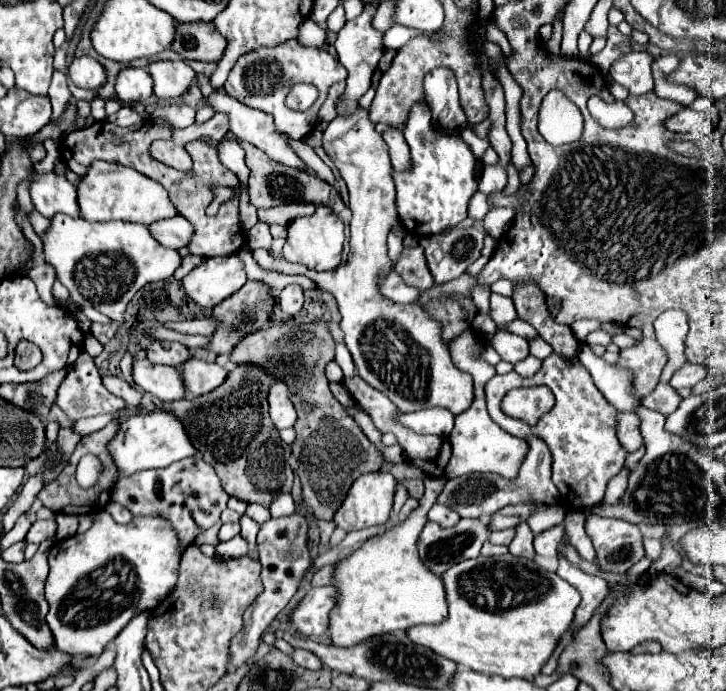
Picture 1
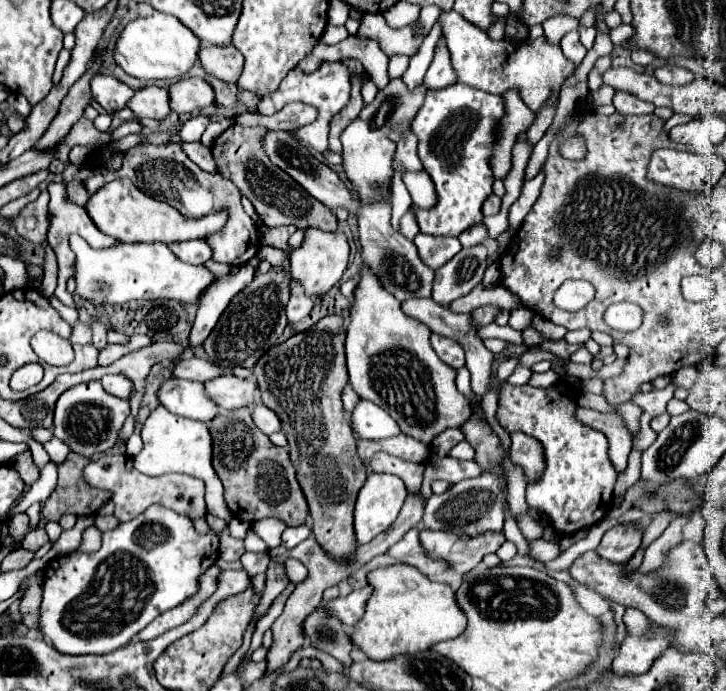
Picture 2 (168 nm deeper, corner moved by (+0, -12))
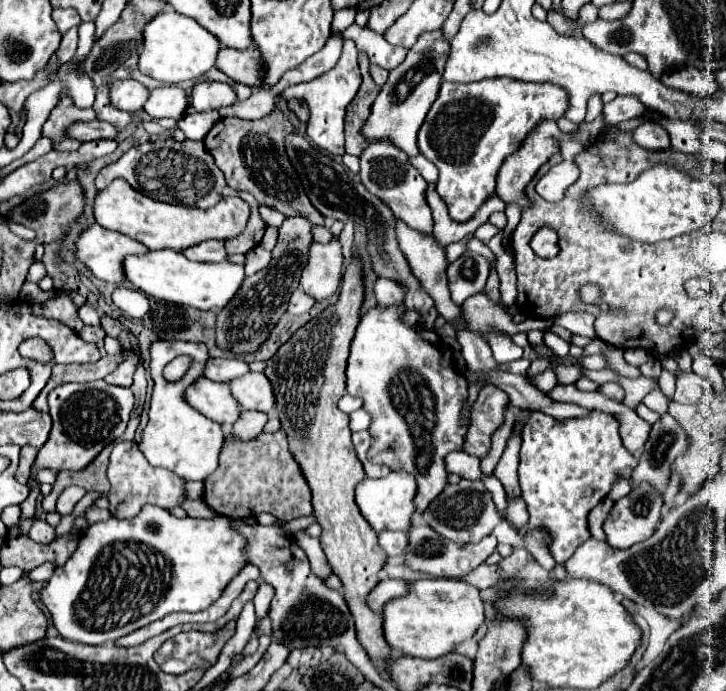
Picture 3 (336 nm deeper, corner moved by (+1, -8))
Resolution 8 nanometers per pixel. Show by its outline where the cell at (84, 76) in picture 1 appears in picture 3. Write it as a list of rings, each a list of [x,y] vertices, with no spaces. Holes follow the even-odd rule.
[[[116,80],[110,86],[110,104],[124,112],[134,112],[144,106],[148,100],[148,88],[136,80]]]

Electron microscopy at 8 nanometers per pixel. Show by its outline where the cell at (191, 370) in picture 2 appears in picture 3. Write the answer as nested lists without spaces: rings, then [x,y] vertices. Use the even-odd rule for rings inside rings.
[[[210,358],[204,366],[204,376],[214,382],[230,382],[248,372],[248,364],[238,358]]]

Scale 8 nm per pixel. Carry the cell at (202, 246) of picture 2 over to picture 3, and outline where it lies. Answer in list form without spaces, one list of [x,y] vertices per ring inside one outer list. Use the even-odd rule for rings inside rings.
[[[206,240],[202,244],[182,250],[182,254],[194,262],[224,262],[226,260],[224,244],[220,240]]]

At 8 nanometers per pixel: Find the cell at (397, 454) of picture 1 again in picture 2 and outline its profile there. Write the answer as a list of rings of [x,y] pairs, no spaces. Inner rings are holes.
[[[373,474],[367,478],[363,488],[359,490],[355,502],[355,534],[359,544],[369,544],[377,534],[385,532],[393,520],[399,516],[399,510],[407,498],[407,488],[401,478],[393,474]]]

